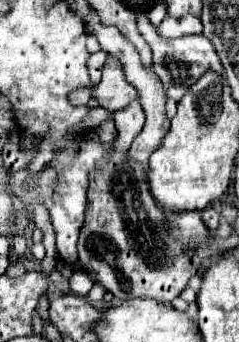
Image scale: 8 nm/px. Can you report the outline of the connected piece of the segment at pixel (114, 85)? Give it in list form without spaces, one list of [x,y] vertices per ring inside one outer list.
[[[108,57],[102,67],[102,79],[92,91],[92,97],[96,97],[102,109],[114,113],[124,109],[132,99],[136,99],[136,95],[136,89],[122,77],[122,67],[118,61]]]

